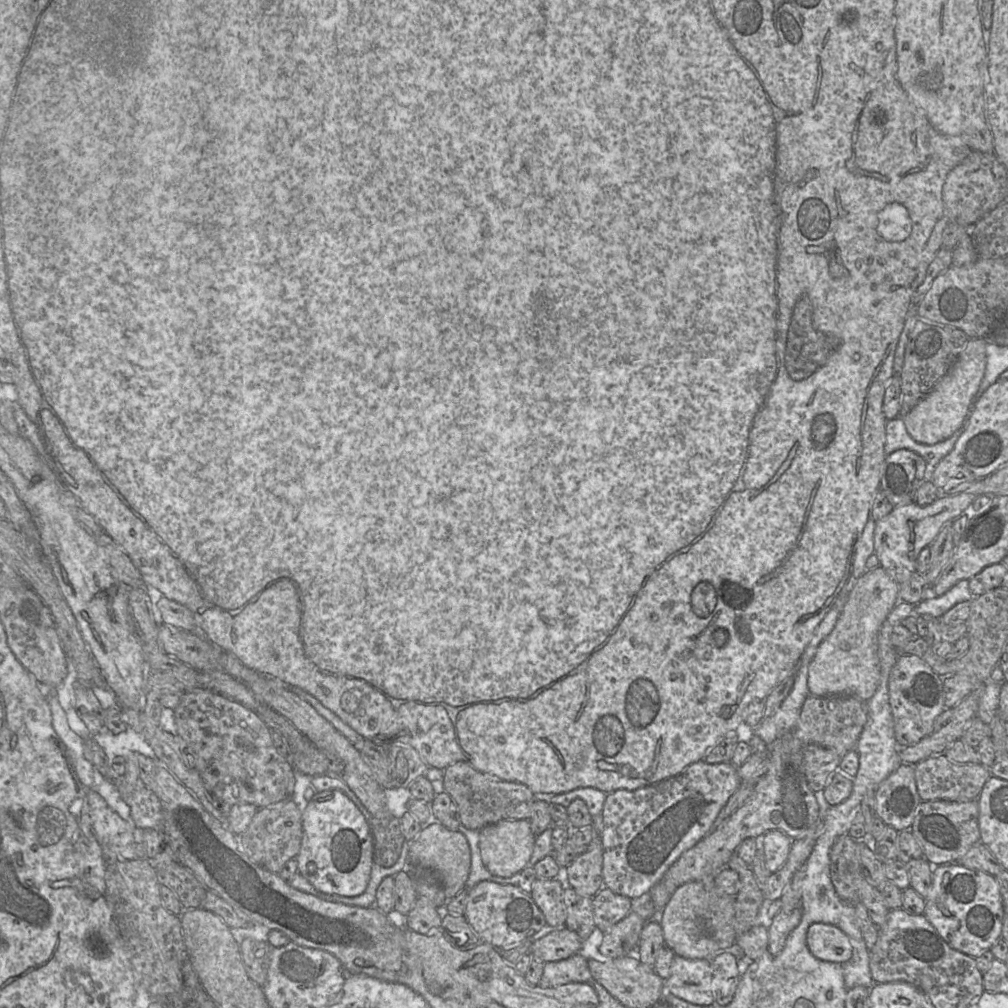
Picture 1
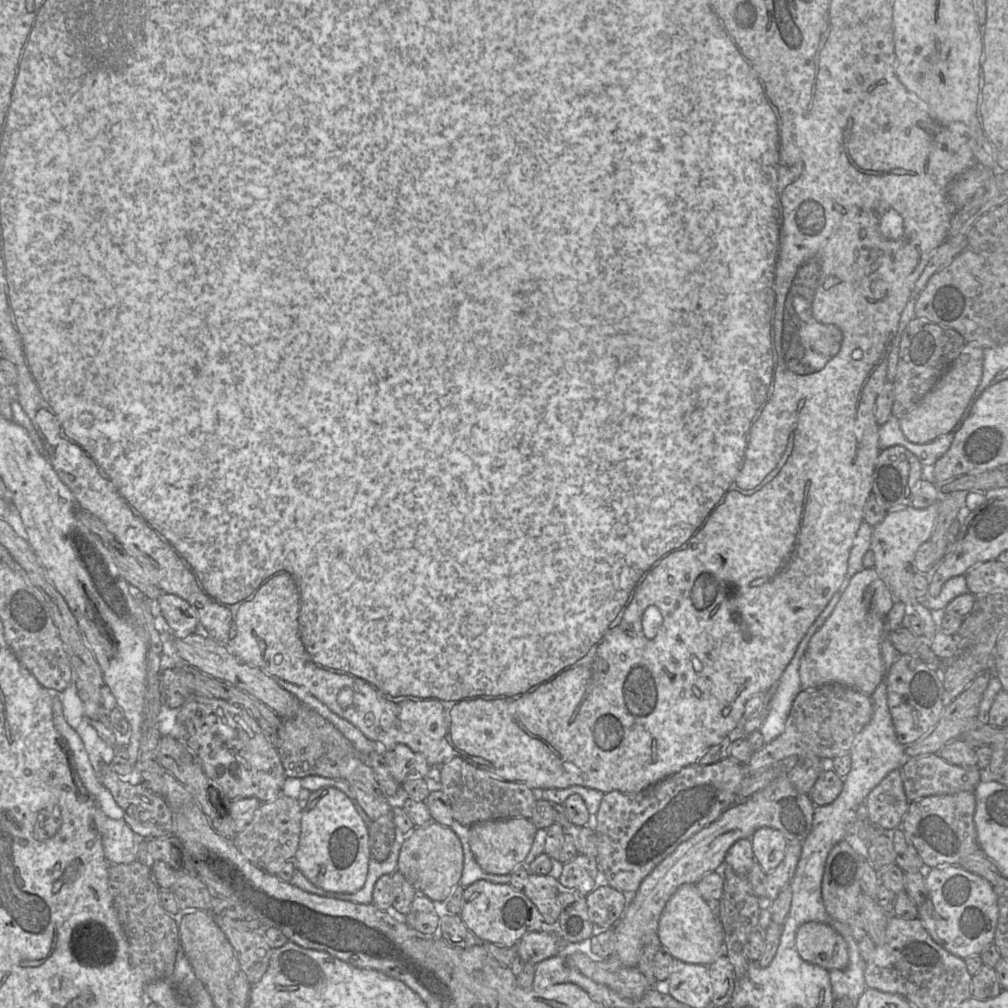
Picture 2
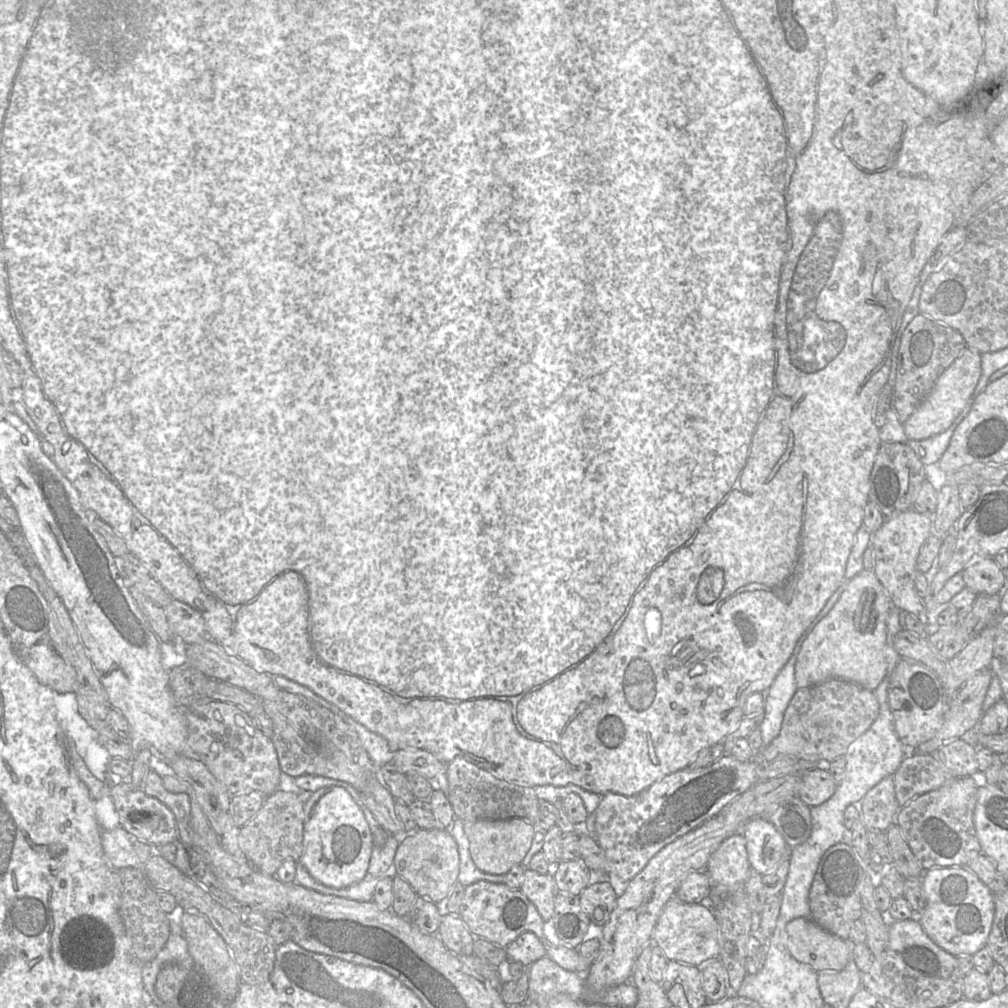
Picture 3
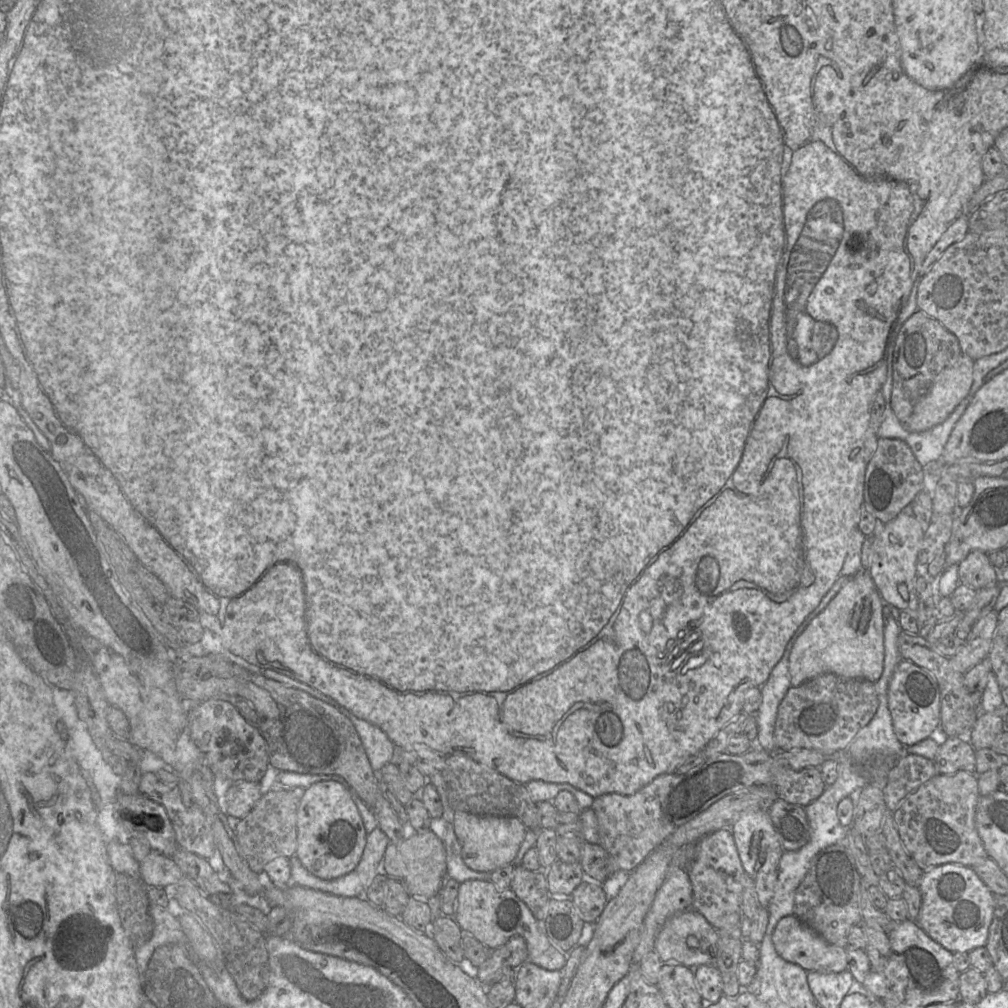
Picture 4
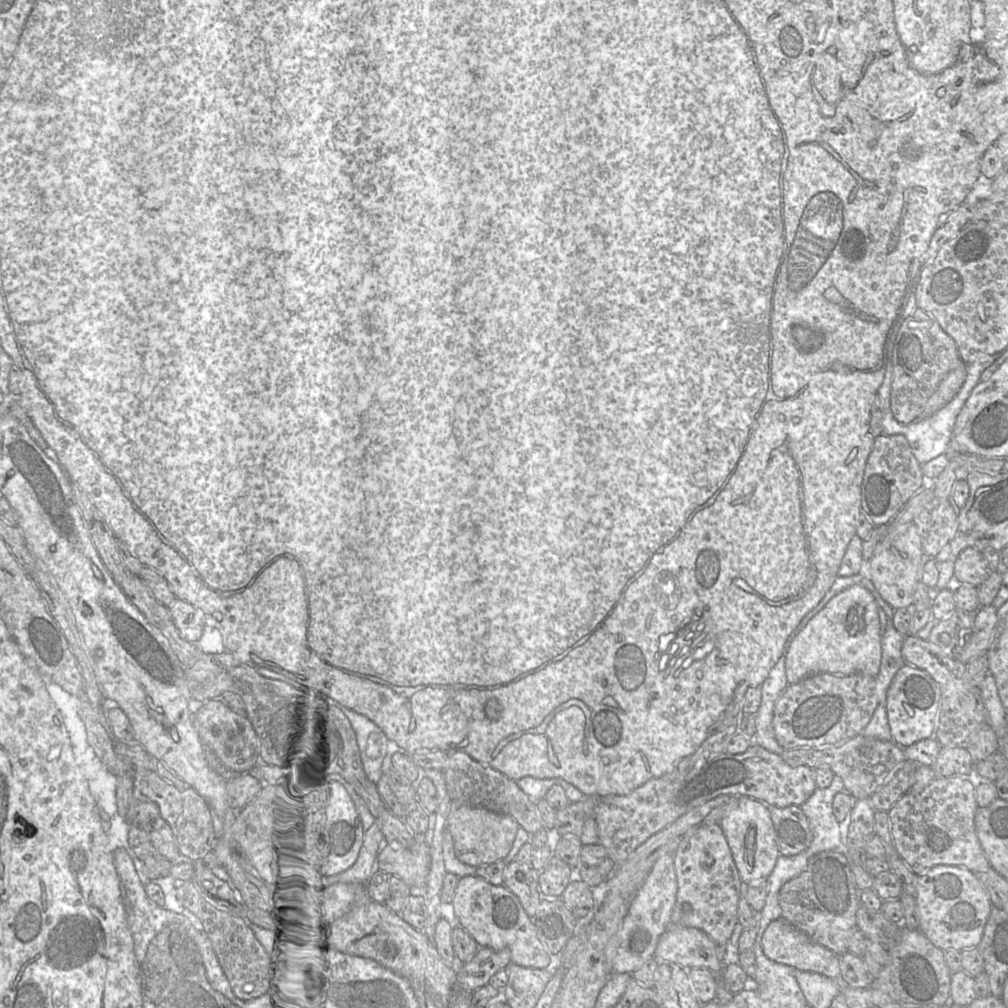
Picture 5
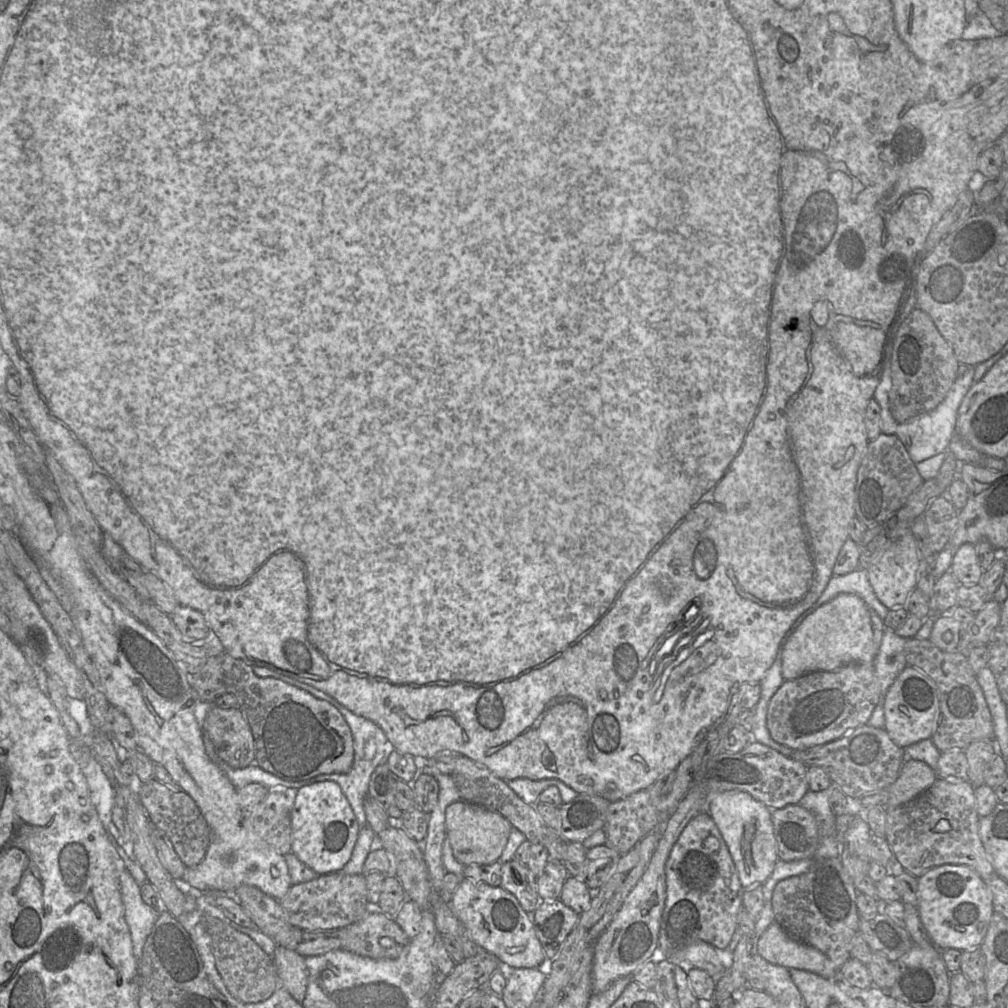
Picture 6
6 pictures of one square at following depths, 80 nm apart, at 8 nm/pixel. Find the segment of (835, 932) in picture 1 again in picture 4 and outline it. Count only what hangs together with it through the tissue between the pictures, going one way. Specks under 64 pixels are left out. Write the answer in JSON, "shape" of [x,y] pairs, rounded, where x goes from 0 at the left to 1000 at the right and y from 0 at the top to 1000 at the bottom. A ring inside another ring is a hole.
{"shape":[[[787,908],[779,909],[772,914],[766,927],[766,935],[775,950],[793,957],[801,964],[833,965],[840,961],[840,940],[821,936]]]}

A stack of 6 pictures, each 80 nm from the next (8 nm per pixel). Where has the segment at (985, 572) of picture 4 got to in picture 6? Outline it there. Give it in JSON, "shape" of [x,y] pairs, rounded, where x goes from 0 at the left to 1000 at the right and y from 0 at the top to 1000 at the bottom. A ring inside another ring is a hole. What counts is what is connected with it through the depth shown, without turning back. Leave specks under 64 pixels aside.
{"shape":[[[956,539],[946,547],[942,566],[951,579],[970,579],[976,569],[966,540]]]}

